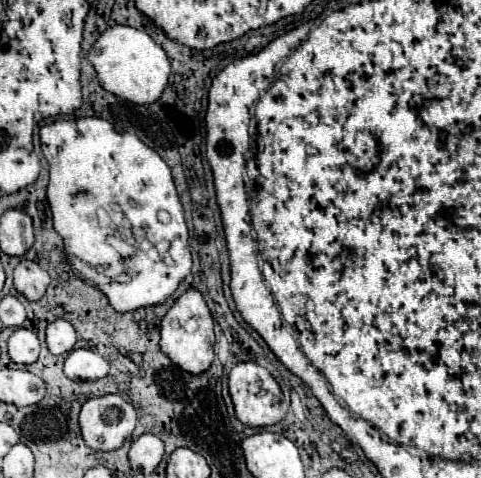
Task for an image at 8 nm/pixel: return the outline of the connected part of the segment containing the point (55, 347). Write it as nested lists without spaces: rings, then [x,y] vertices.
[[[57,319],[47,325],[47,347],[53,355],[69,353],[73,349],[75,341],[77,341],[77,335],[69,321]]]

